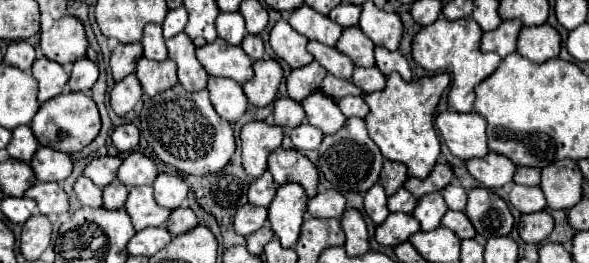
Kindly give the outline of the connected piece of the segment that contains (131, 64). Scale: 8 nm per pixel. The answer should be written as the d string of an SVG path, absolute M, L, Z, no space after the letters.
M118 44L110 54L110 68L114 82L120 82L124 76L132 74L136 70L136 62L142 56L142 44Z

